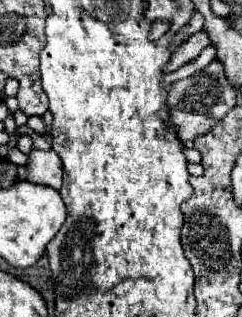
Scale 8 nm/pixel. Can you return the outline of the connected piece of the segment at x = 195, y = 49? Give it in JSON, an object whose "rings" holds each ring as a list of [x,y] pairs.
{"rings":[[[204,30],[192,34],[192,36],[186,40],[186,44],[180,46],[180,48],[172,54],[170,62],[164,66],[164,72],[174,72],[174,70],[178,70],[182,64],[198,58],[200,50],[206,48],[208,44],[210,44],[210,38],[204,34]]]}

